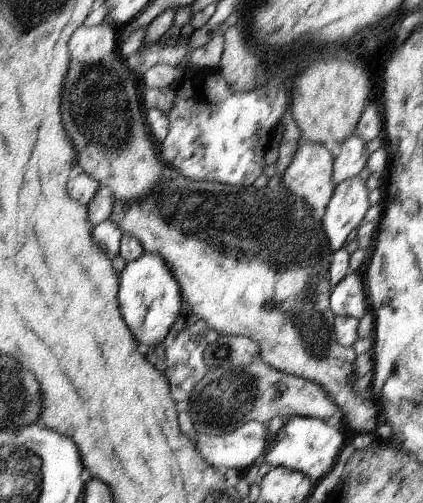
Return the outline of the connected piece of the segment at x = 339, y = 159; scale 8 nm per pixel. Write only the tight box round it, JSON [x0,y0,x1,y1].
[334,136,368,184]

